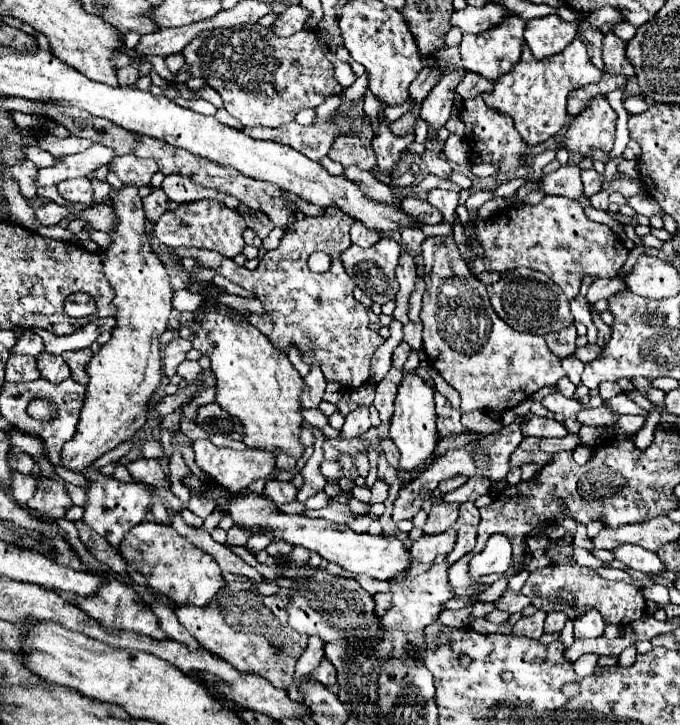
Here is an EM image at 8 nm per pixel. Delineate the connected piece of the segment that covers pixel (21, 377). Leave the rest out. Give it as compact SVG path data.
M11 354L5 368L5 380L7 382L31 382L37 380L41 374L37 370L33 356L19 356Z

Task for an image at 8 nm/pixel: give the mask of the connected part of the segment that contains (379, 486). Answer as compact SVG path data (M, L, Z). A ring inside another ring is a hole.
M377 480L377 482L371 486L371 490L373 490L373 498L371 498L371 502L383 502L383 500L387 498L389 484L383 482L383 480Z

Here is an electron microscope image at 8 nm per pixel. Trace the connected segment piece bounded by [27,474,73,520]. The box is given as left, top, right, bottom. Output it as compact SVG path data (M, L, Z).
M39 476L37 478L37 488L33 498L27 502L27 506L51 520L61 520L65 518L65 510L69 506L73 506L73 502L69 500L69 496L65 494L63 484L59 484L57 480L51 480L47 476Z

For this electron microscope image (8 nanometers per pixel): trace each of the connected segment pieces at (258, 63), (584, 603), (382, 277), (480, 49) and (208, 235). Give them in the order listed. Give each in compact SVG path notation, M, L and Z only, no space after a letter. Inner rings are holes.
M247 24L247 28L215 28L191 40L191 44L187 44L187 48L183 50L183 56L191 68L201 66L201 70L187 72L193 78L207 80L207 84L221 94L225 110L243 126L269 126L283 124L285 120L295 120L299 111L316 108L331 92L343 91L343 87L333 76L333 64L319 46L319 38L313 30L299 30L293 36L281 38L273 32L273 28L261 24Z
M573 545L552 548L546 555L550 557L551 563L547 568L533 570L529 574L525 586L521 588L521 592L525 596L533 598L531 602L539 610L543 610L543 612L561 610L569 618L577 618L585 610L597 608L601 612L603 620L607 624L615 624L615 626L625 626L625 624L629 624L629 622L633 622L633 620L643 616L643 612L645 612L643 588L639 588L635 584L627 584L627 582L605 580L605 578L601 578L597 572L593 572L587 566L579 566L579 564L571 566L565 560L566 557L573 557Z
M381 238L375 246L371 248L359 248L359 246L349 246L343 254L343 266L345 272L355 280L355 284L373 300L379 304L385 304L389 300L395 300L395 294L399 290L397 278L395 278L395 266L399 262L399 254L401 254L401 246L393 240L393 238Z
M511 14L511 20L507 20L507 24L499 24L499 28L489 28L487 32L481 32L481 34L471 36L471 38L465 38L465 34L463 34L459 50L461 50L461 58L463 58L465 68L473 70L473 72L479 72L487 80L497 80L503 72L509 72L513 68L513 64L519 60L521 44L523 44L523 30L525 30L525 20L519 14Z
M195 200L195 202L179 204L175 210L167 210L155 224L155 236L161 244L169 248L181 248L181 246L207 248L227 258L233 258L241 254L245 246L243 242L245 228L247 226L237 210L231 210L217 200Z

